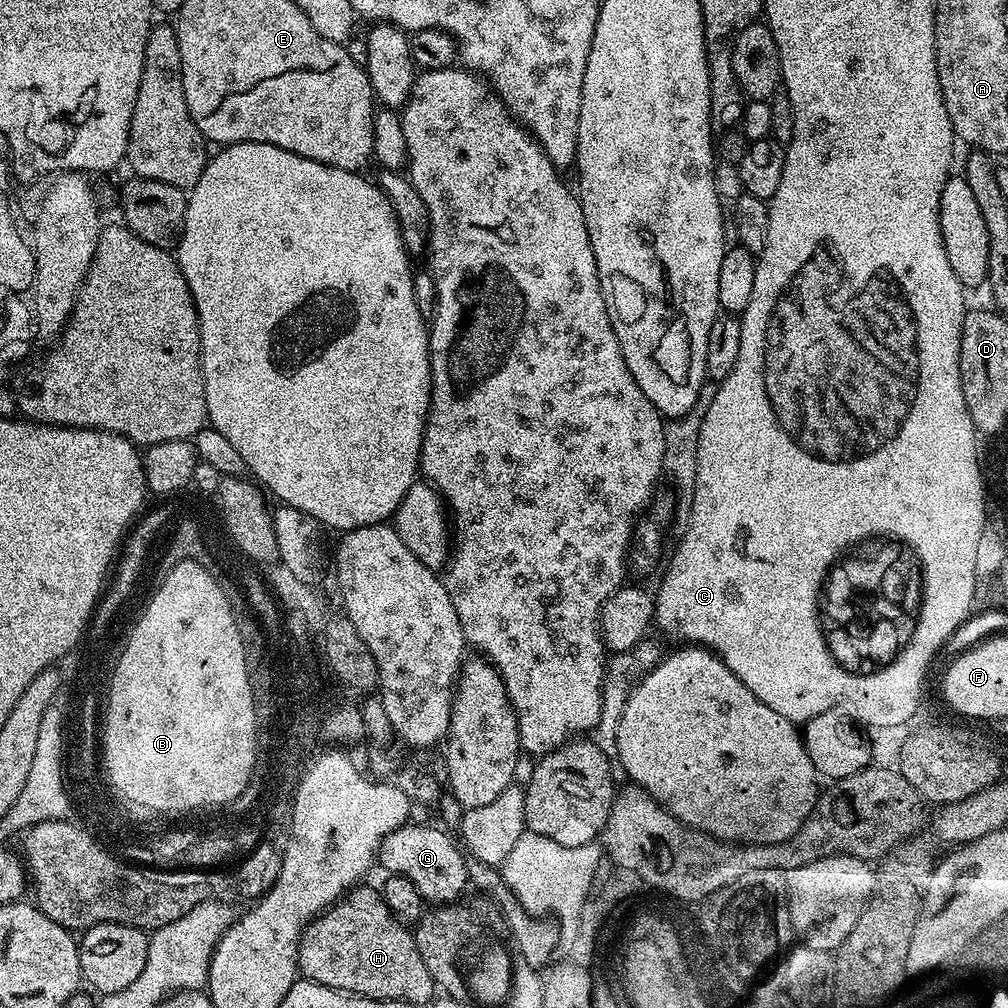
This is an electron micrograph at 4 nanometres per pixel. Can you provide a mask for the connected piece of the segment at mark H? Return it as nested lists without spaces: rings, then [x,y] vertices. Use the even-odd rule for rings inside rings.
[[[353,887],[343,898],[325,907],[299,933],[296,949],[299,971],[314,982],[340,988],[344,992],[356,992],[359,996],[373,996],[376,1000],[404,1000],[410,1006],[424,1003],[427,1005],[433,999],[434,985],[430,970],[426,970],[426,965],[422,963],[422,954],[418,954],[418,946],[414,942],[409,925],[388,909],[375,887],[360,887]]]

